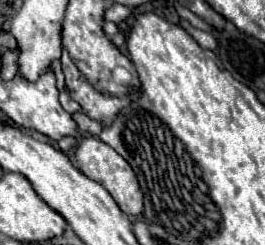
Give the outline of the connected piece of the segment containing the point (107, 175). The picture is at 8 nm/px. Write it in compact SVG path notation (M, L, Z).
M84 136L80 140L80 144L76 146L76 166L90 180L96 180L98 184L102 184L110 192L110 196L114 198L114 202L118 204L118 208L124 214L128 214L128 216L140 216L142 214L142 190L138 186L136 174L130 168L130 164L114 148L110 148L108 144L104 144L96 136Z

